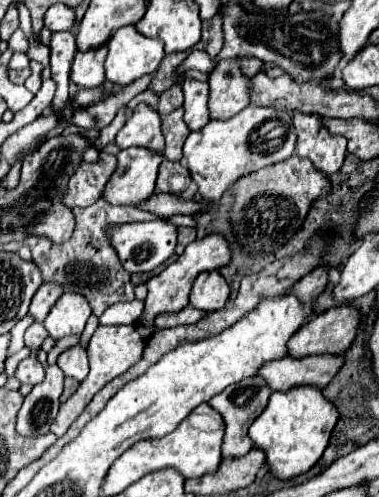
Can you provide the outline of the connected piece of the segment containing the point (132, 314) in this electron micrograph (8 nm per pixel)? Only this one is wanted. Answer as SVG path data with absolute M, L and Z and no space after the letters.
M130 301L130 303L116 303L114 307L108 307L102 317L100 317L100 323L102 325L110 325L112 323L118 323L118 325L130 325L130 323L136 323L138 317L142 315L144 311L144 301Z

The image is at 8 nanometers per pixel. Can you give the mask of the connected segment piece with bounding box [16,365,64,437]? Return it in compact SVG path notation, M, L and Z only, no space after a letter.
M48 365L44 381L34 385L32 393L24 399L24 405L18 413L16 431L20 435L36 437L50 431L50 425L58 413L62 383L64 383L62 369L58 365Z

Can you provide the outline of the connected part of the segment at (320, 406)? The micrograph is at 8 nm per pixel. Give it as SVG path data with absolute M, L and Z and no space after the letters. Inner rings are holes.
M298 385L290 391L274 391L262 415L250 425L250 439L266 453L270 473L278 479L292 479L306 473L324 453L330 433L340 419L336 407L314 385Z

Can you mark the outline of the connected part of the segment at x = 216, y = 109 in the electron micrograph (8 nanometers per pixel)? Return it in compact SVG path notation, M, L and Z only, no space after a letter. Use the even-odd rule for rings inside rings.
M222 59L210 73L210 117L228 119L250 105L252 81L242 75L236 59Z

